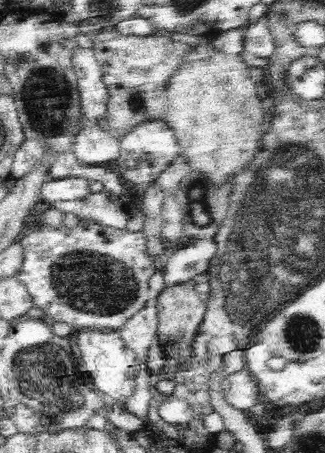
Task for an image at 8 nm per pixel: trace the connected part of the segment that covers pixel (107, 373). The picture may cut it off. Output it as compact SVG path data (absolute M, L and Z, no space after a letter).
M80 329L77 340L85 371L91 376L92 387L96 392L111 403L125 405L129 402L129 398L135 394L135 380L140 373L140 363L137 354L126 346L120 332Z

